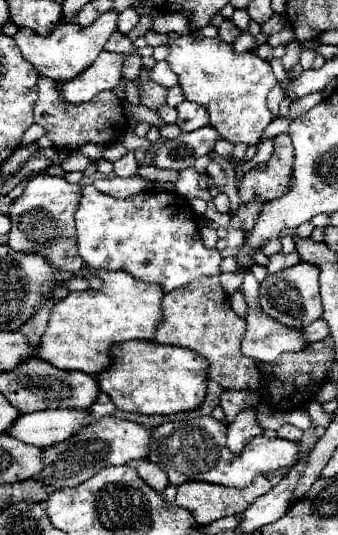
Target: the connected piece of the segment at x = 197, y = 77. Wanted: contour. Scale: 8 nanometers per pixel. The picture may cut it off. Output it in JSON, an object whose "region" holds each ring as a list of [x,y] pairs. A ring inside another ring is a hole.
{"region":[[[153,30],[145,32],[145,40],[149,46],[167,46],[169,48],[169,68],[179,76],[179,86],[183,88],[183,94],[189,102],[201,104],[207,114],[209,114],[209,126],[215,128],[225,140],[237,144],[257,144],[261,132],[265,126],[275,118],[271,110],[267,108],[267,94],[269,90],[277,84],[277,78],[271,70],[271,64],[267,60],[261,60],[255,52],[245,52],[245,54],[235,54],[232,45],[219,40],[219,38],[193,38],[191,34],[177,34],[177,38],[169,38],[169,34],[157,34]]]}

